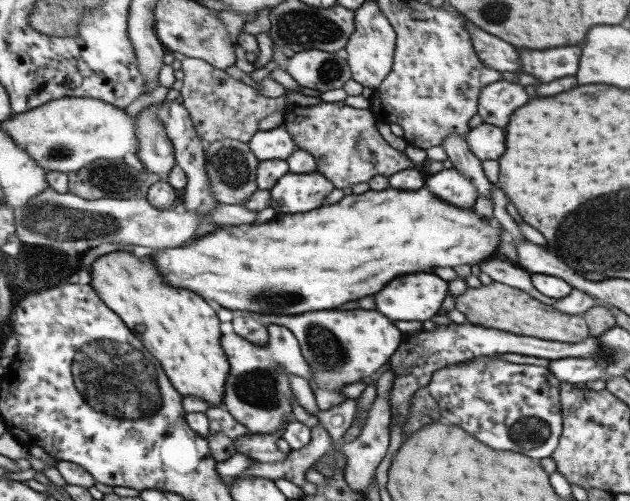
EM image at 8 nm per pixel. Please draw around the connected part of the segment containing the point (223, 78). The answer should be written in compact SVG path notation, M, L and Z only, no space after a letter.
M185 57L176 66L182 70L182 87L179 91L181 106L188 112L194 130L201 141L214 142L230 138L248 142L259 130L258 123L264 117L285 107L282 97L268 98L258 89L230 77L224 70L218 70L199 58Z

